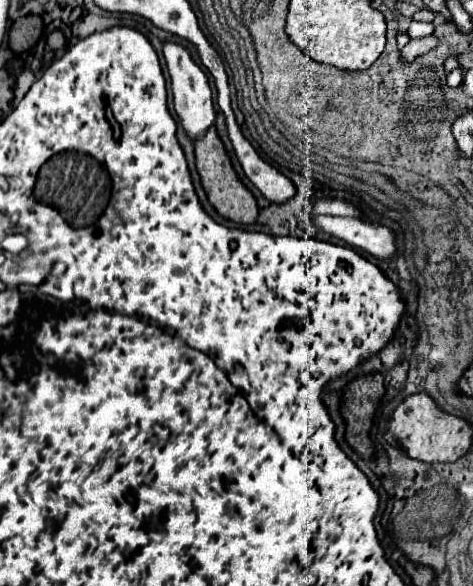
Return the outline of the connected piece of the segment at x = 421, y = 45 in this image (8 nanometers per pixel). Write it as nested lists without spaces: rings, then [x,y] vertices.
[[[427,36],[421,40],[409,40],[409,44],[401,50],[401,62],[413,62],[417,56],[423,56],[425,52],[429,52],[435,46],[437,46],[435,36]]]

